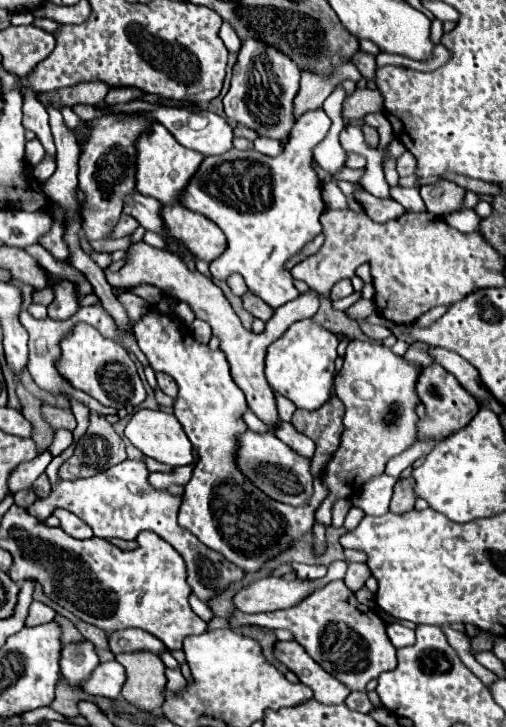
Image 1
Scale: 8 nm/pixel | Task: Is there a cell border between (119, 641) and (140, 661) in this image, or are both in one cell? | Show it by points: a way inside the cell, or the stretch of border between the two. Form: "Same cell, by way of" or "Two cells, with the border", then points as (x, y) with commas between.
Two cells, with the border (116, 655), (130, 653), (134, 654), (135, 652), (147, 651), (152, 652), (154, 655), (160, 656)

